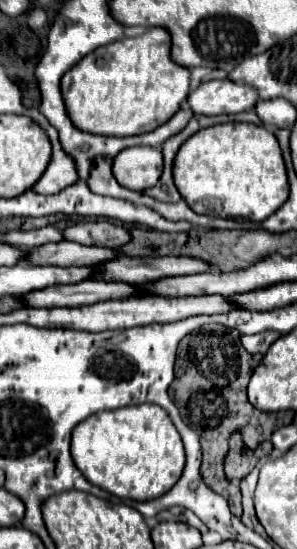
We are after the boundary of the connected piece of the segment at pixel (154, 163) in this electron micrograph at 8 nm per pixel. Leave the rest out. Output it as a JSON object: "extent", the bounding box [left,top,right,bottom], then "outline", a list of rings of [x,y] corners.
{"extent":[113,148,161,190],"outline":[[[125,148],[115,156],[113,174],[117,182],[129,190],[149,190],[161,178],[161,150],[159,148]]]}

